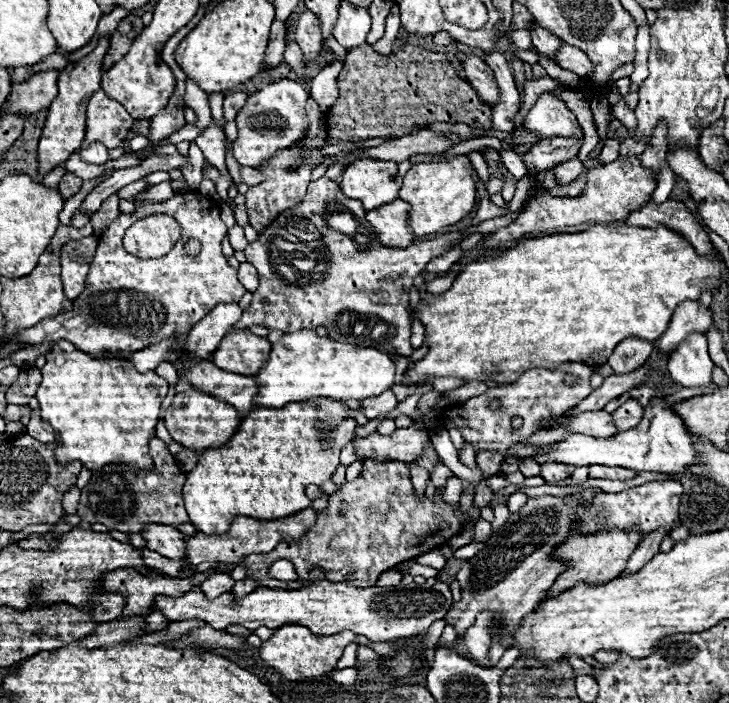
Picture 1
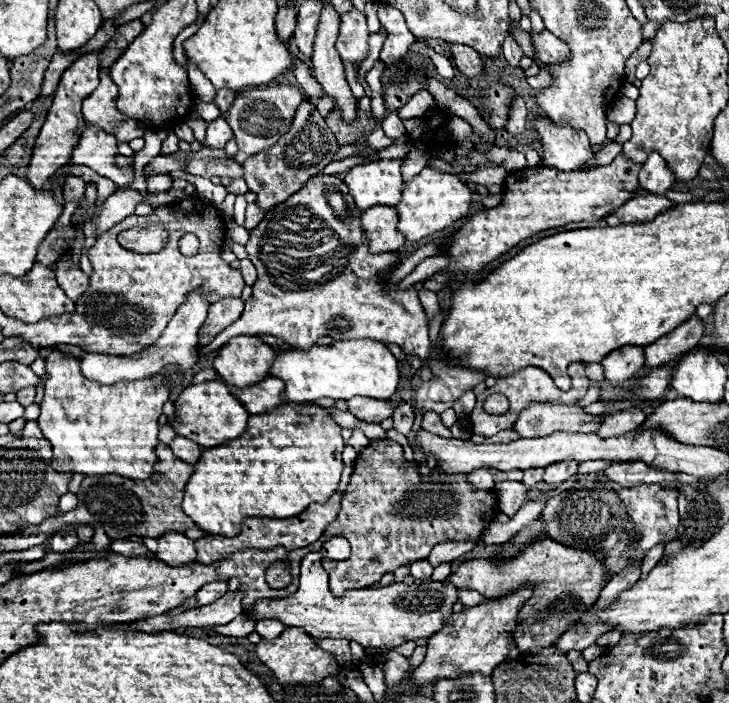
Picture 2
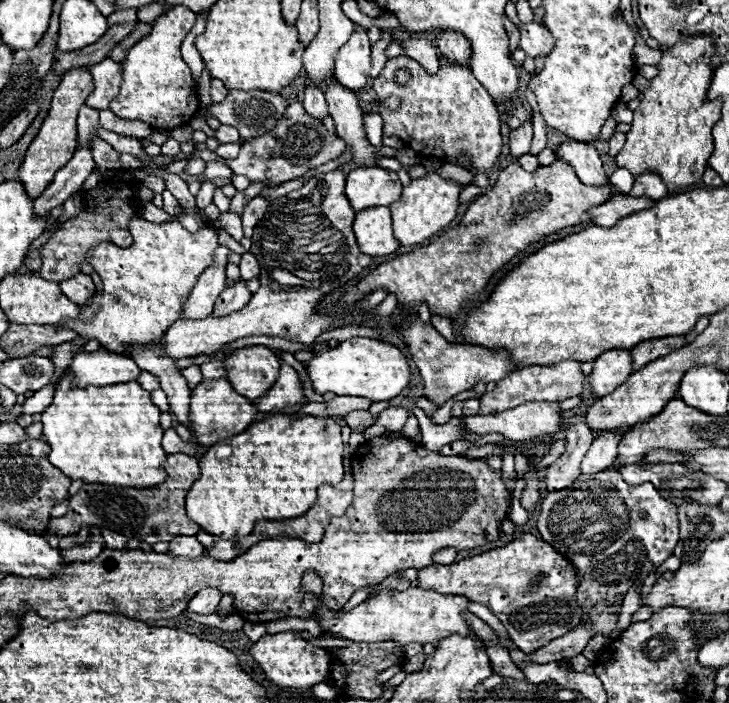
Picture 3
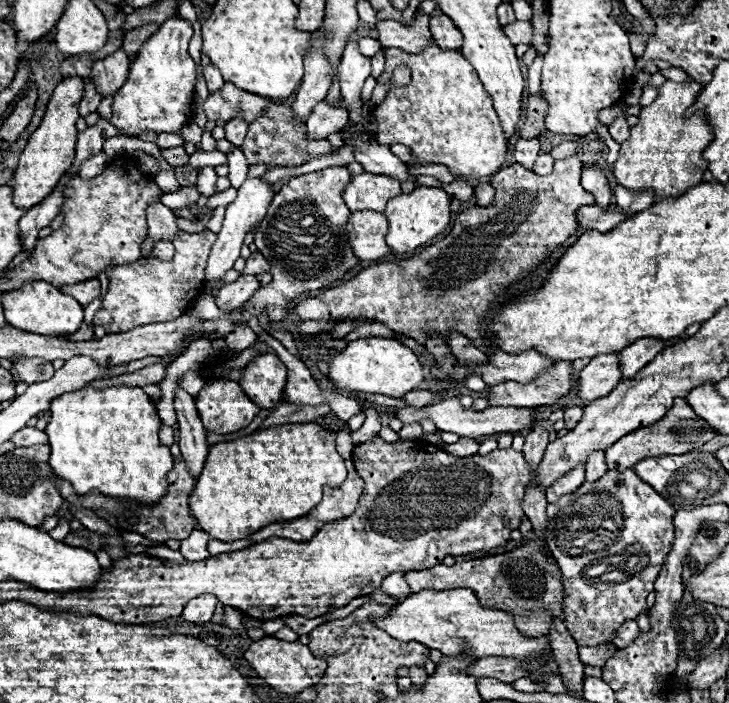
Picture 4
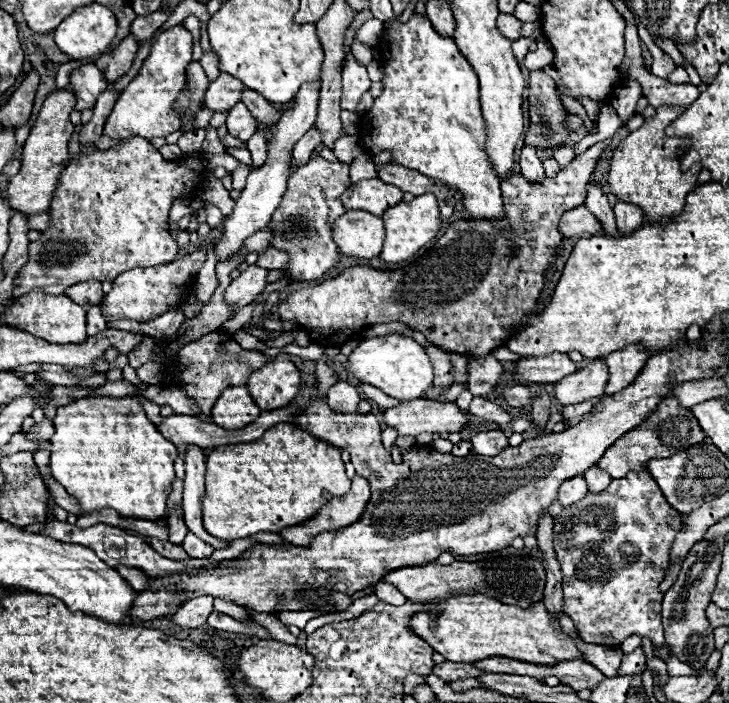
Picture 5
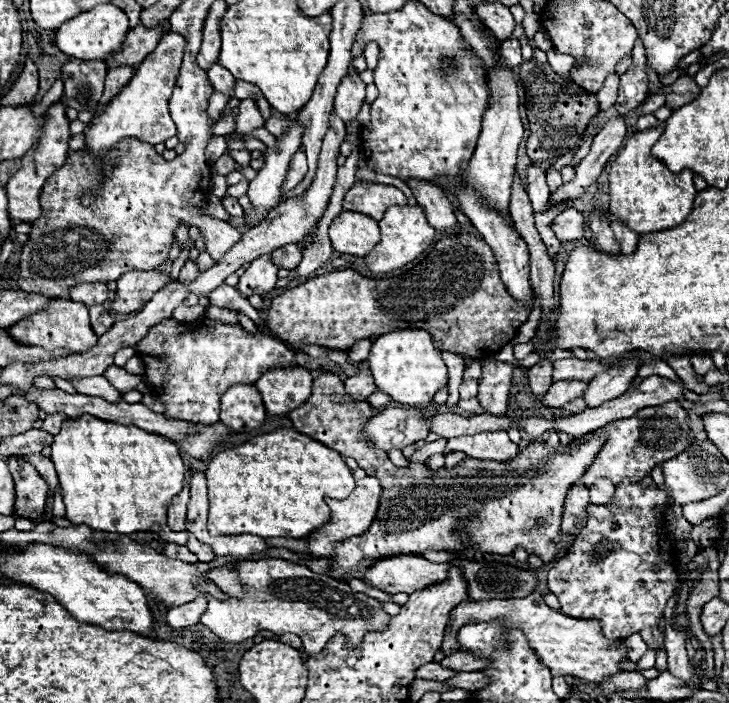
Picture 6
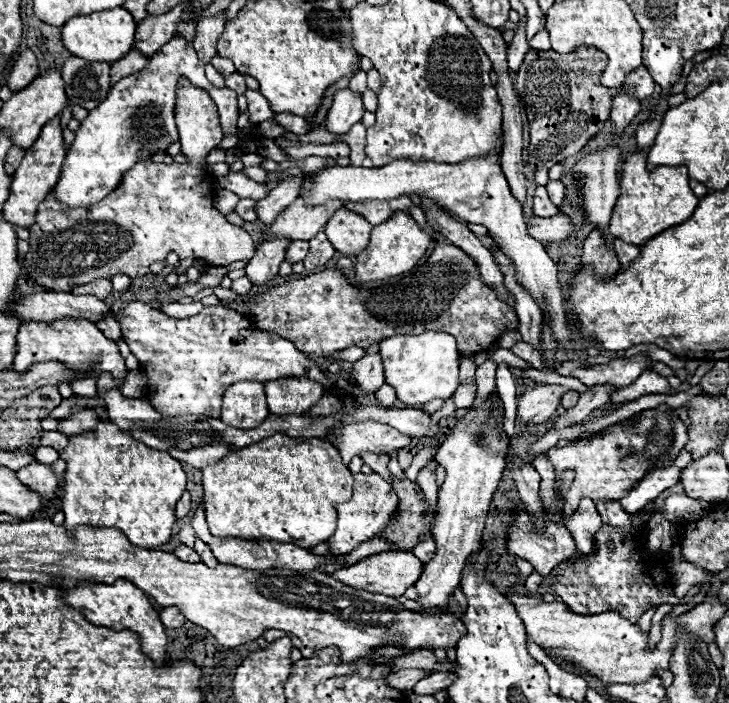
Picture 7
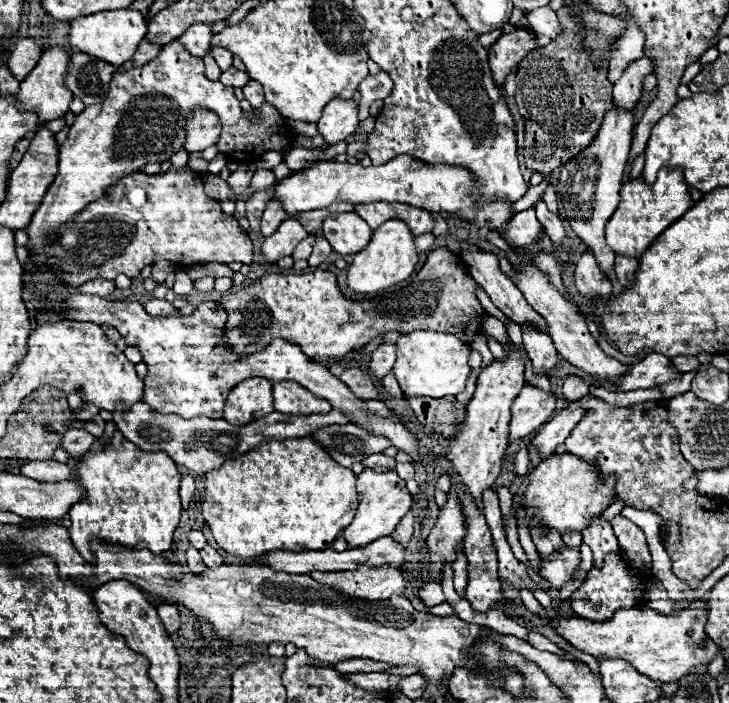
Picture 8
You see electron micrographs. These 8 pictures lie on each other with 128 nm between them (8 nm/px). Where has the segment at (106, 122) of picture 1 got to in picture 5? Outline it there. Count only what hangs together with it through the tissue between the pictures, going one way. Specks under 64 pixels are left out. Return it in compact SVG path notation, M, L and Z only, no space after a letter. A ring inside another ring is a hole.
M128 34L112 52L102 54L98 58L98 68L104 72L108 82L118 80L122 74L126 74L134 62L134 56L138 52L140 44L132 34Z

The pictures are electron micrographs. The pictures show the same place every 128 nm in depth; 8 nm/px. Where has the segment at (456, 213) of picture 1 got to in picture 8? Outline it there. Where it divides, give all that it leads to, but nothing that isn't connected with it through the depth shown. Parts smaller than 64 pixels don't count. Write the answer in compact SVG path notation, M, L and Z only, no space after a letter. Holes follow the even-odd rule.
M388 220L382 226L378 226L372 234L370 244L358 254L354 254L354 260L348 266L348 274L346 274L348 288L356 294L370 294L370 292L386 290L398 282L404 282L418 264L414 238L416 236L402 220Z

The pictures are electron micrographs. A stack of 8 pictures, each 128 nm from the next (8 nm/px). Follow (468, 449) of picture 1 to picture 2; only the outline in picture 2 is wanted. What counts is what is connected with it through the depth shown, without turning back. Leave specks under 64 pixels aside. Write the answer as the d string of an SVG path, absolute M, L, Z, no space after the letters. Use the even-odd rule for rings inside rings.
M426 410L426 412L424 412L422 428L424 428L424 430L428 430L428 432L432 432L432 434L438 434L438 436L446 436L446 438L452 438L450 430L448 430L448 428L442 424L440 416L438 416L438 414L432 414L430 410Z

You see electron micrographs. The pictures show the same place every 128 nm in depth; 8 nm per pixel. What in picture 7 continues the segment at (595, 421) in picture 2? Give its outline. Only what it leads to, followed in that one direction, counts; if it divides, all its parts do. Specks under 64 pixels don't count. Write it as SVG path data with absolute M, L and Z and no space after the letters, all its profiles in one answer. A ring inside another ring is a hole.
M360 422L342 426L330 432L330 440L338 448L344 464L350 464L354 456L362 456L364 452L390 454L412 442L412 438L406 438L396 428L380 422Z

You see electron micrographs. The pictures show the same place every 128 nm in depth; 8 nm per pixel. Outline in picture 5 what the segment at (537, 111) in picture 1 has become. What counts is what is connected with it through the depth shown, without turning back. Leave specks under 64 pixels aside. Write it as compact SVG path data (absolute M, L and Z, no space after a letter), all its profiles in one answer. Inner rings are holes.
M590 184L588 186L588 196L586 196L586 202L584 206L596 216L596 220L600 220L602 228L604 228L604 234L608 236L614 236L618 238L618 230L616 230L616 222L614 222L614 214L612 214L612 208L606 200L606 194L602 192L602 188Z

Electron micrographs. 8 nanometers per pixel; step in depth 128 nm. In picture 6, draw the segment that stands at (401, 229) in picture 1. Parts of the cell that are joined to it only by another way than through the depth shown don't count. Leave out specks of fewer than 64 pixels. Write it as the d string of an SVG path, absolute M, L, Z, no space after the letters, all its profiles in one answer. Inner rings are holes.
M342 210L330 224L330 240L340 254L364 256L380 240L378 222L360 212Z

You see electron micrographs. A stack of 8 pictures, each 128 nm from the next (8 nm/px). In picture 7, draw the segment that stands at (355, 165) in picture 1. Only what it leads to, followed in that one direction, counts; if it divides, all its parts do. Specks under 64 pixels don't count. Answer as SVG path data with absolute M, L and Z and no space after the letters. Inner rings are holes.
M396 198L394 202L348 202L346 208L364 216L370 224L378 226L378 224L386 222L394 212L400 212L400 210L408 212L410 202L406 204L406 198Z

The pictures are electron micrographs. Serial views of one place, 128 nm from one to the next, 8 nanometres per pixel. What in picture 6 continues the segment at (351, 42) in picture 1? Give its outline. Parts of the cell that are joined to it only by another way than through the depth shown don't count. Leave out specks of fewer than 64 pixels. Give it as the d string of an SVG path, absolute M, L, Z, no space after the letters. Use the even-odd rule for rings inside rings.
M360 76L342 78L336 92L336 100L334 100L334 110L344 124L348 124L348 120L358 116L360 106L364 104L364 88L366 84L360 80Z

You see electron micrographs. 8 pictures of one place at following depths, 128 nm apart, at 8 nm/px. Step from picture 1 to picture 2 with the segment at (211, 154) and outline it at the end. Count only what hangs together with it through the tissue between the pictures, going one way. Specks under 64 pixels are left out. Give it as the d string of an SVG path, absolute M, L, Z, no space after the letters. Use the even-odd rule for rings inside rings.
M220 116L218 120L214 120L212 124L208 124L206 130L206 146L210 148L224 148L228 140L234 138L232 128L226 124L226 120Z

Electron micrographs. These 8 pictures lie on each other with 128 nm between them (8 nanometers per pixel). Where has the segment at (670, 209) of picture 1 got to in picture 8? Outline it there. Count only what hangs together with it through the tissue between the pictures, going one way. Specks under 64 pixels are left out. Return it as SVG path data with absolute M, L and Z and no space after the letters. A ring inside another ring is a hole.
M528 208L528 210L516 212L514 218L508 220L508 224L504 226L504 230L500 232L500 238L508 246L518 248L518 246L526 246L526 244L536 242L536 238L538 238L540 232L544 232L544 228L536 220L536 216L534 216L534 208Z

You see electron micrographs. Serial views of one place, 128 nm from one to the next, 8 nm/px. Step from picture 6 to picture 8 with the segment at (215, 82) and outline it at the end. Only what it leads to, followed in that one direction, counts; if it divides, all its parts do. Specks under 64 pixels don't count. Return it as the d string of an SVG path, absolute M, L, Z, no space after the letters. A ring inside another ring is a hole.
M212 48L212 54L222 70L228 70L232 66L232 52L228 48Z

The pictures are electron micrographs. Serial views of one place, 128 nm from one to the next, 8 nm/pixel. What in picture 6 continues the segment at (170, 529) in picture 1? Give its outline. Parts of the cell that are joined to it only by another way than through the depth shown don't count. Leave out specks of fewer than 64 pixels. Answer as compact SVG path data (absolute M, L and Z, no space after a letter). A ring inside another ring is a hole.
M190 534L190 538L188 538L188 548L190 548L190 552L194 552L200 558L200 562L212 562L216 558L212 554L212 548L210 546L204 546L202 542L198 542L194 538L194 534Z

